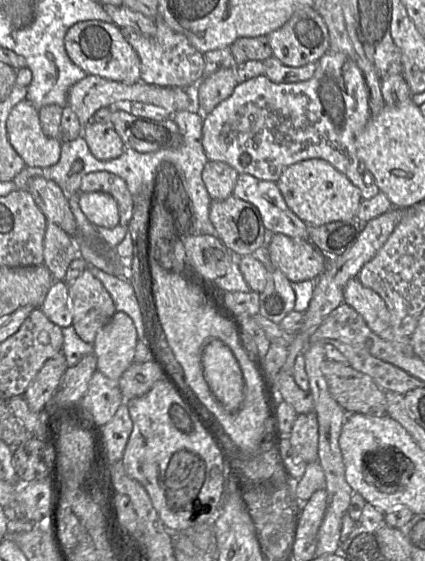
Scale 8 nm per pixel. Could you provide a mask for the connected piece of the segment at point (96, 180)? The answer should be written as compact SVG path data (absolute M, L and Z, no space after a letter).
M106 171L92 172L82 178L79 190L112 195L119 208L119 225L129 225L133 213L133 198L122 178Z

